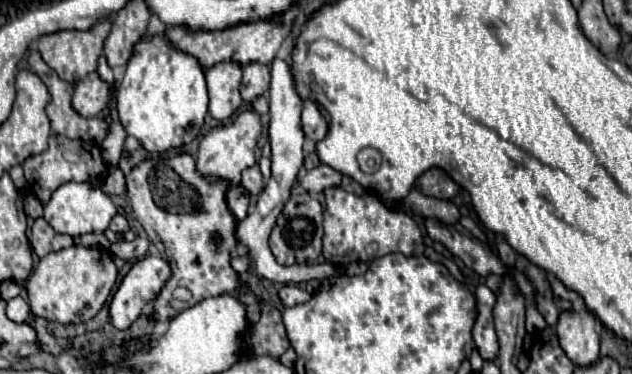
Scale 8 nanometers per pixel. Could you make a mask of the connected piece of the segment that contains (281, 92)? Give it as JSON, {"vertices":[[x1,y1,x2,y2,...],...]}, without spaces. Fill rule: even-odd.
{"vertices":[[274,57,274,61,270,63,272,69,272,81,270,81,270,145,272,145,272,177,266,183,264,191,258,197,256,209,254,213,250,213,246,219,238,221,238,241,242,245,246,245,250,249,250,257,254,261,256,273,260,277,266,277,274,283,288,284,288,283,306,283,310,279,328,279,328,277,336,277,338,271,334,265,330,263,322,263,322,265,278,265,274,255,268,249,268,237,272,227,276,225,276,217,282,211,282,207,286,205,286,201,290,199,290,189,296,181,296,175,302,167,302,143,304,143,304,133,302,133,302,123,300,123,300,111,302,111,302,99,296,91,294,85,294,75,292,69,286,61]]}

